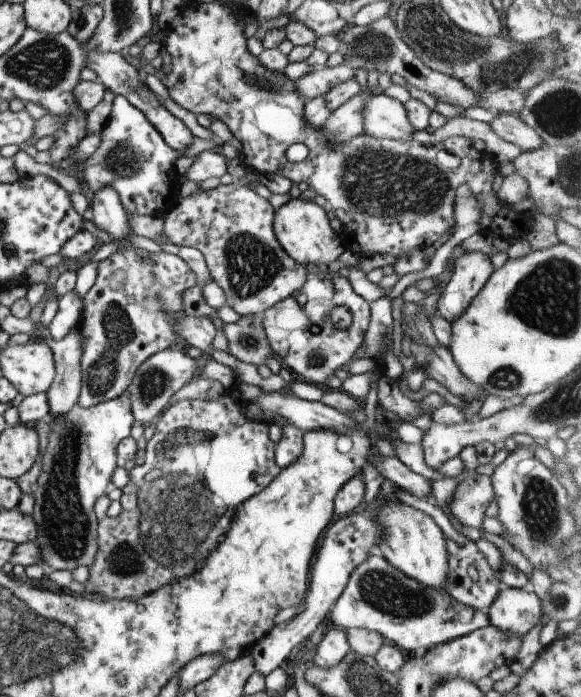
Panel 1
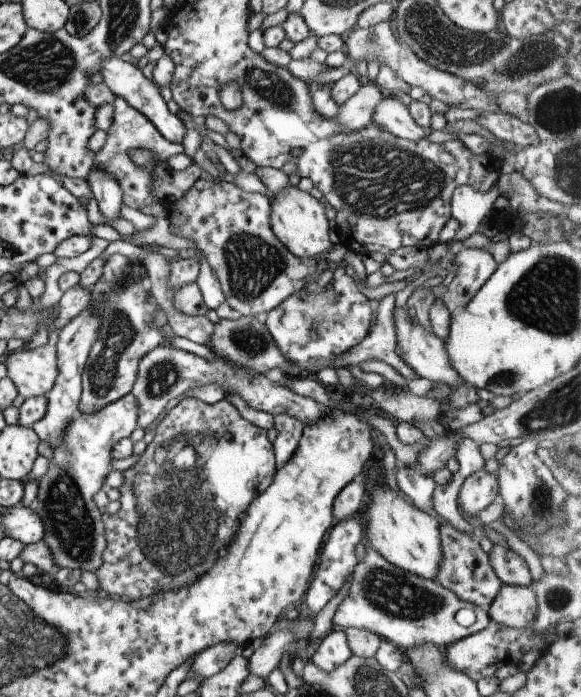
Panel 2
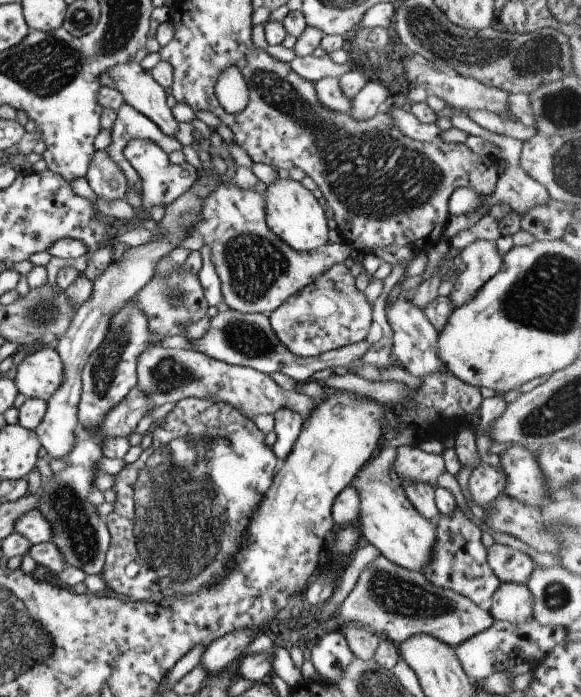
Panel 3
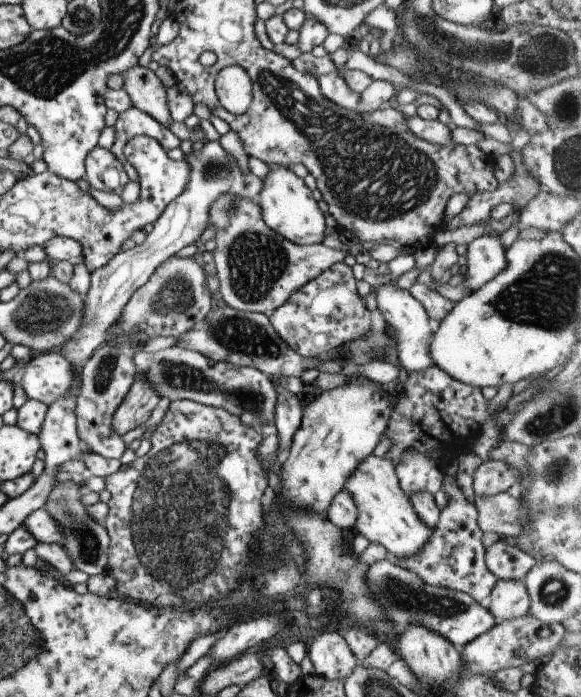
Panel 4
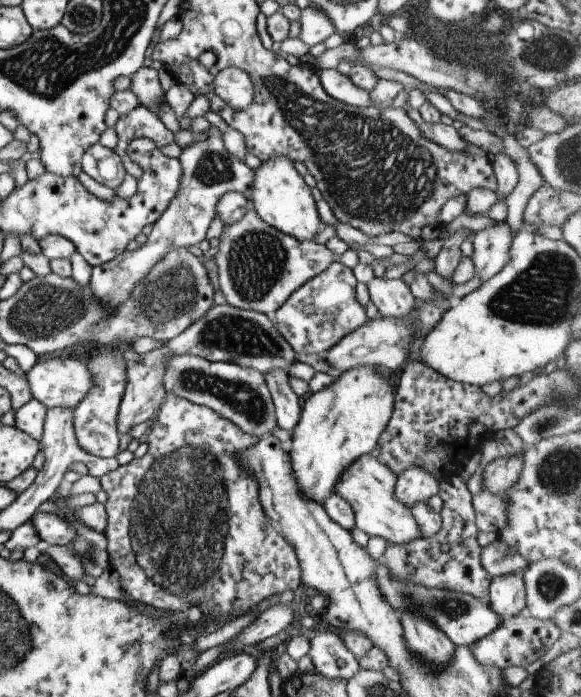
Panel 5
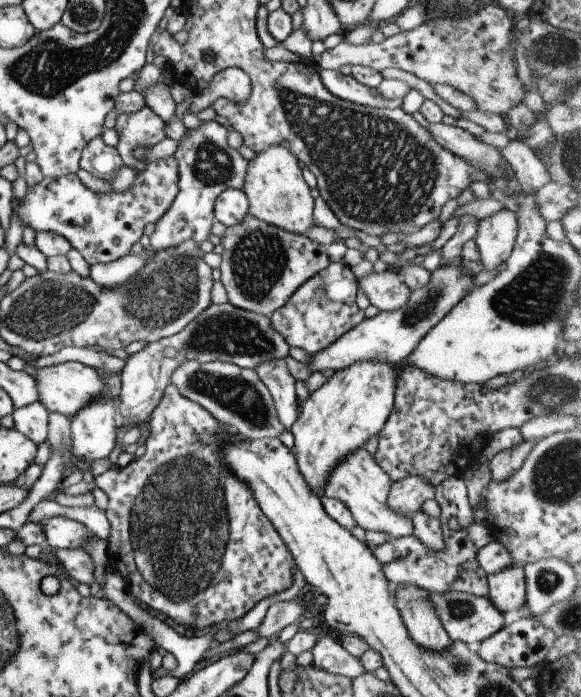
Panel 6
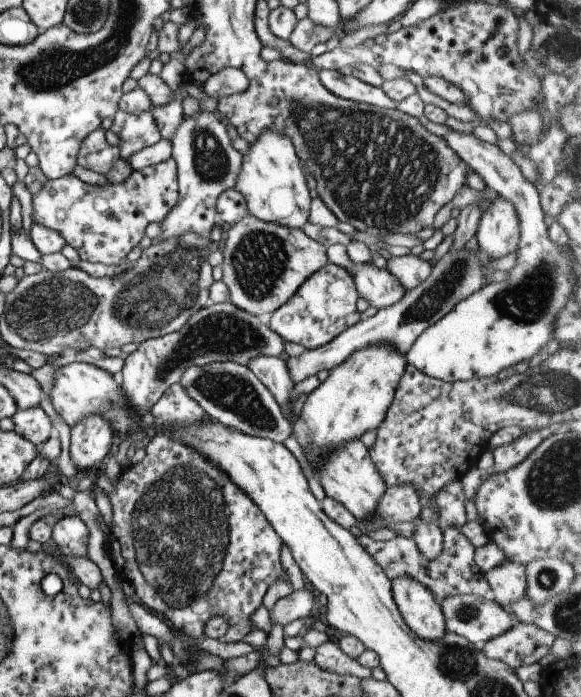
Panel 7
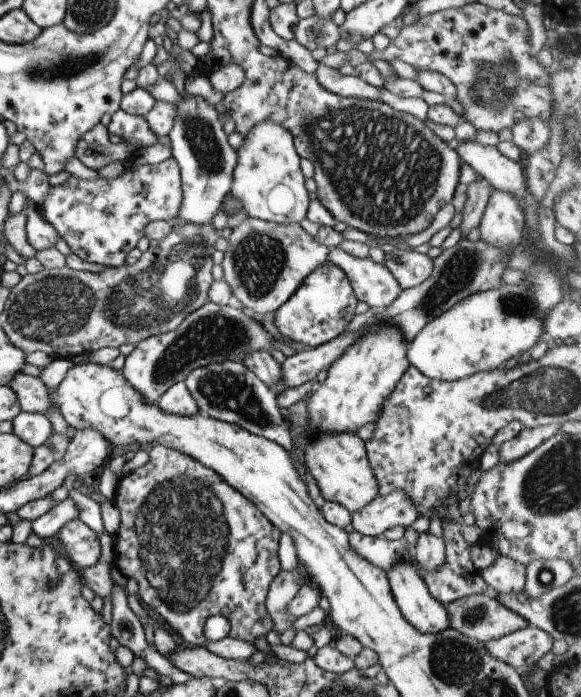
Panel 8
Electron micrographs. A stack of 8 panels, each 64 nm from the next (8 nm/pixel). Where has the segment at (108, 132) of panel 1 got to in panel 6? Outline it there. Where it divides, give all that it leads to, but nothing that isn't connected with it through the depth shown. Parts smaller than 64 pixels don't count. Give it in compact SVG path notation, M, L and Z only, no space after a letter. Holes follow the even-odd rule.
M148 106L138 112L120 112L114 130L120 138L117 149L123 164L130 166L136 174L145 168L145 164L138 162L137 153L146 146L152 147L162 142L167 137L164 121Z

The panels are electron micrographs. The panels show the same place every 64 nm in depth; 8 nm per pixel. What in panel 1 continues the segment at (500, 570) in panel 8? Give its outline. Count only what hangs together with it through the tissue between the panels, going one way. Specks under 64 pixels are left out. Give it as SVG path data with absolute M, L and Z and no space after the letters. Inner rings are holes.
M502 585L487 616L504 634L524 636L541 620L542 605L536 593Z

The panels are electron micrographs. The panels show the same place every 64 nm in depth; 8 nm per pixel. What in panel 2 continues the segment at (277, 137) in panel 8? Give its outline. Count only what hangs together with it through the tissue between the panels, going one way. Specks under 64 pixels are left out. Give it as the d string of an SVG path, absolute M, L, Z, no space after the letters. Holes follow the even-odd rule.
M288 184L281 191L274 193L270 199L270 228L276 238L300 258L314 258L318 260L320 254L328 252L332 248L330 240L330 222L326 217L327 210L310 193L302 191L298 186Z

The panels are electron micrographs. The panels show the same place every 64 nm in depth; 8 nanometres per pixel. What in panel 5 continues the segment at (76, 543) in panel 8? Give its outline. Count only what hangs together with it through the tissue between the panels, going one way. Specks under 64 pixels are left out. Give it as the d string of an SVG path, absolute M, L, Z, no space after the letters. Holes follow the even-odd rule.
M36 511L31 522L41 540L46 540L52 546L68 546L78 534L72 522L56 513Z

